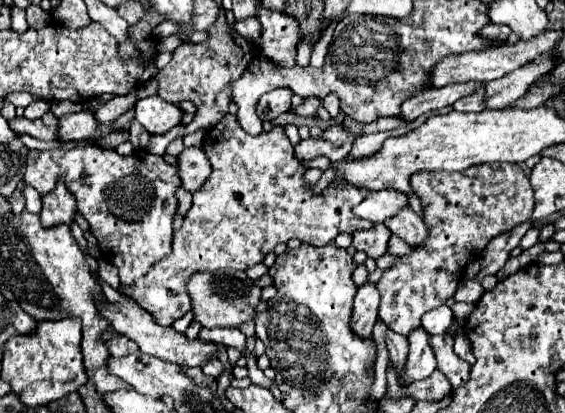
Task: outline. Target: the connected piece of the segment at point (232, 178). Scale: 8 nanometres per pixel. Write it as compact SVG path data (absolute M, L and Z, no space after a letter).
M228 114L210 128L204 138L204 152L212 164L210 180L194 192L194 202L184 224L174 232L172 256L156 262L146 276L132 286L120 286L118 292L138 302L160 326L170 326L190 310L186 278L198 270L248 270L264 260L278 242L298 238L312 246L324 246L342 232L368 230L374 226L352 214L352 206L362 202L364 192L354 186L328 186L324 194L314 196L304 188L304 168L294 158L294 148L280 126L260 136L250 136L238 128L236 116Z

